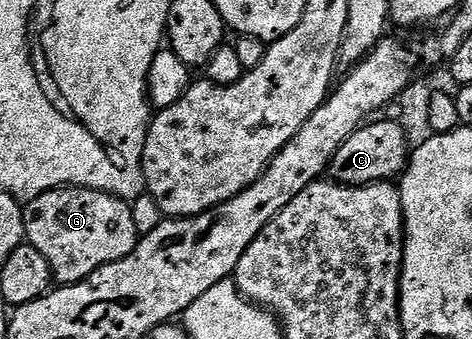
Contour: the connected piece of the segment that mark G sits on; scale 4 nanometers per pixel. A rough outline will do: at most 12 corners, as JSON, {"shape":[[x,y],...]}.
{"shape":[[51,189],[26,202],[26,244],[76,285],[141,236],[124,198]]}

